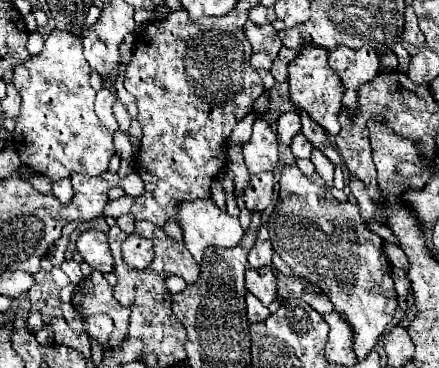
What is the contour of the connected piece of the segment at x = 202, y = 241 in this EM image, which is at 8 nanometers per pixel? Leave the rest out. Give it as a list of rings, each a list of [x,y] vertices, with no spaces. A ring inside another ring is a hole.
[[[210,198],[180,204],[178,222],[184,230],[184,244],[196,264],[202,264],[204,250],[208,246],[234,248],[244,236],[238,218],[222,212]]]

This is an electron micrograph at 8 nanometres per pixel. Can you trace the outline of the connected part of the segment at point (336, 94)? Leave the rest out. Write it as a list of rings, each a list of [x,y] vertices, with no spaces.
[[[306,46],[298,52],[296,60],[290,62],[288,66],[290,78],[290,98],[298,108],[304,108],[328,134],[336,136],[340,132],[340,124],[338,124],[338,116],[340,116],[340,100],[344,94],[342,88],[342,80],[340,76],[336,76],[336,72],[328,66],[328,50],[318,48],[318,46]]]

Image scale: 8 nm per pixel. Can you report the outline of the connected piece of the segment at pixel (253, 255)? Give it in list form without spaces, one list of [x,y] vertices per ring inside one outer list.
[[[256,240],[254,248],[252,248],[250,254],[248,254],[248,262],[250,262],[252,268],[270,266],[270,264],[272,264],[272,254],[274,254],[274,250],[272,250],[272,244],[270,244],[268,240],[266,240],[266,242]]]

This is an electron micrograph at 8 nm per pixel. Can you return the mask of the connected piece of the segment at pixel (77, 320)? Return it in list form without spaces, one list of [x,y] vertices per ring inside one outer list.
[[[62,304],[60,308],[62,308],[62,314],[64,314],[66,322],[72,326],[72,330],[82,330],[84,318],[80,316],[80,312],[76,312],[76,310],[72,308],[72,304]]]

